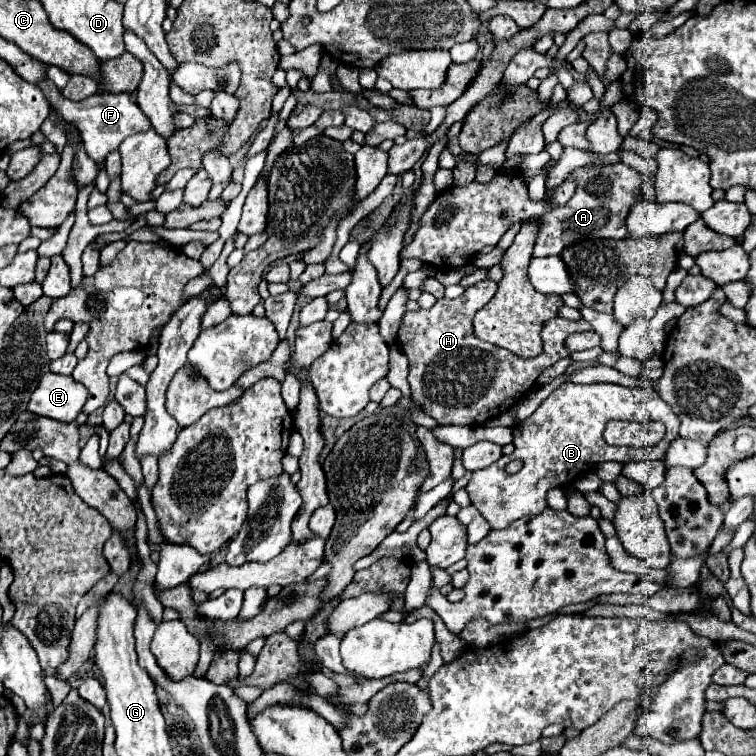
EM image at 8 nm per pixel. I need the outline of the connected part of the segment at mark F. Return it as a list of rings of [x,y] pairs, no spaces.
[[[48,80],[38,82],[38,88],[44,90],[44,96],[50,100],[52,106],[56,106],[60,110],[60,114],[68,122],[74,122],[78,126],[78,130],[82,134],[82,144],[86,148],[86,154],[94,162],[106,160],[106,156],[112,150],[116,150],[126,136],[152,128],[150,118],[140,110],[140,106],[136,104],[136,100],[132,98],[130,92],[122,92],[122,94],[94,94],[94,96],[90,96],[86,100],[74,102],[74,100],[68,100],[62,94],[62,90],[56,84],[48,82]]]

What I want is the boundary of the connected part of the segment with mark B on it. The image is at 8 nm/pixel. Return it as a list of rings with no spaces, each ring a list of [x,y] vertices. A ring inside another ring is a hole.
[[[564,382],[560,384],[540,406],[538,410],[526,418],[524,422],[516,424],[514,430],[514,446],[516,450],[510,455],[503,455],[490,468],[476,470],[466,484],[466,490],[470,494],[470,502],[480,510],[480,514],[490,522],[492,528],[506,528],[514,520],[530,514],[540,514],[548,504],[546,504],[546,492],[548,488],[564,488],[572,484],[580,474],[590,470],[594,464],[602,460],[616,460],[616,462],[640,462],[640,460],[660,460],[666,446],[670,444],[672,438],[678,436],[678,416],[666,406],[662,398],[648,386],[648,388],[626,388],[618,384],[574,384],[574,382]],[[620,418],[620,420],[660,420],[666,424],[666,436],[660,440],[654,448],[632,448],[632,446],[610,446],[602,438],[602,430],[606,420]],[[520,459],[524,462],[522,470],[516,474],[508,474],[506,465],[514,460]]]

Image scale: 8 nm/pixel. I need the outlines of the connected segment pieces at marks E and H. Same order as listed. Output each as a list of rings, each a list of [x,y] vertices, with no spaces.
[[[44,374],[28,402],[28,412],[72,422],[86,402],[86,388],[74,382],[72,376]]]
[[[482,280],[464,290],[462,296],[438,300],[430,310],[406,312],[398,330],[396,344],[406,354],[410,374],[408,384],[412,388],[414,402],[432,416],[438,424],[468,424],[482,426],[492,414],[504,412],[526,396],[528,388],[536,382],[544,368],[552,366],[570,352],[564,346],[564,338],[572,332],[584,332],[592,326],[586,320],[572,322],[554,318],[546,322],[542,330],[544,352],[538,358],[516,358],[508,350],[476,340],[472,332],[474,314],[490,302],[496,292],[496,282]]]

